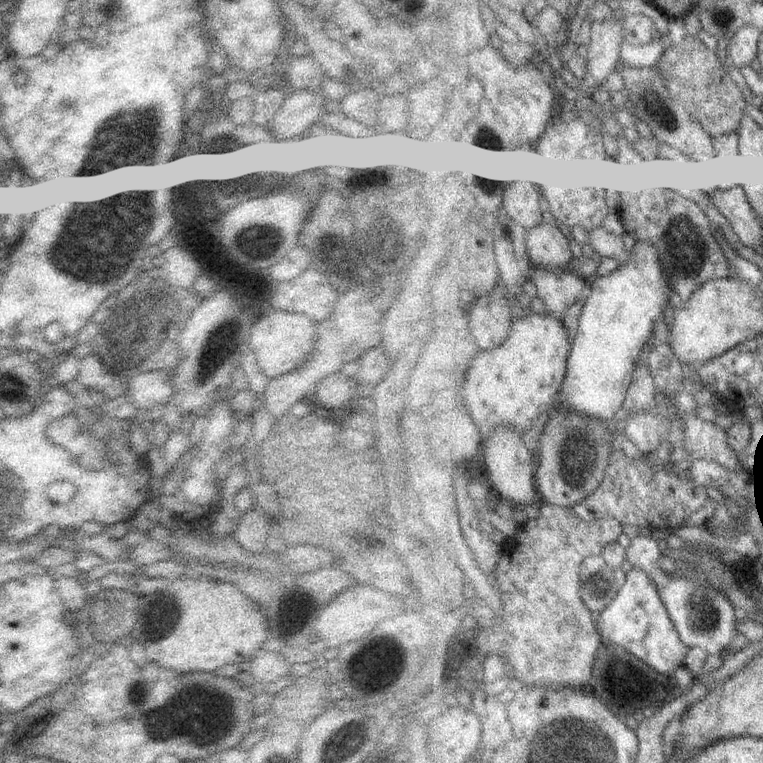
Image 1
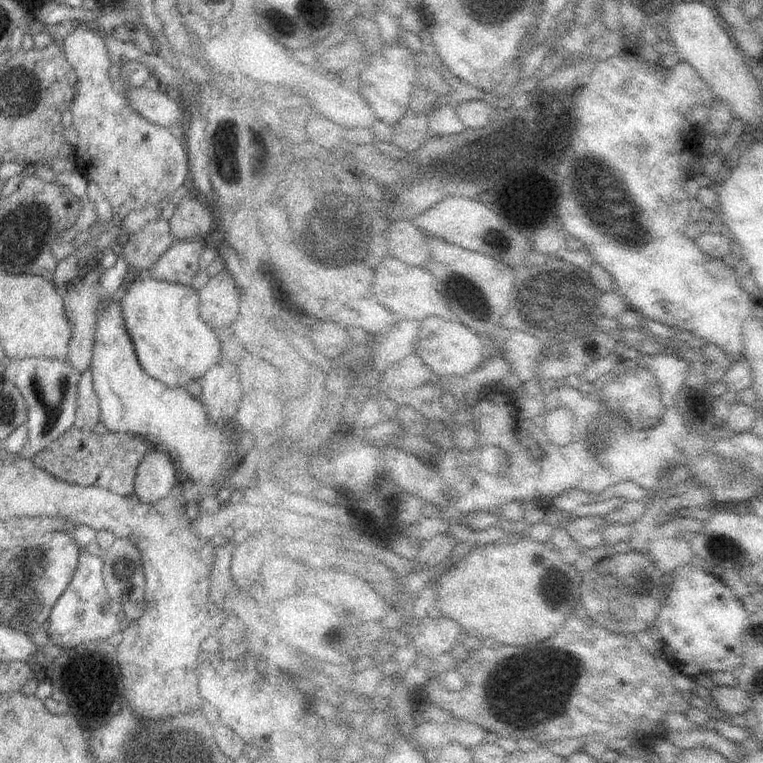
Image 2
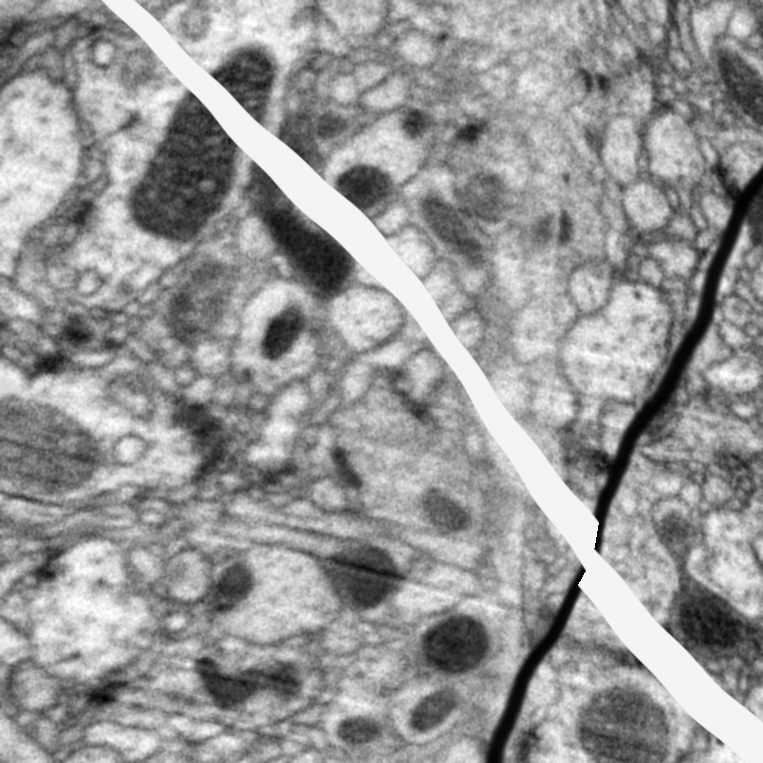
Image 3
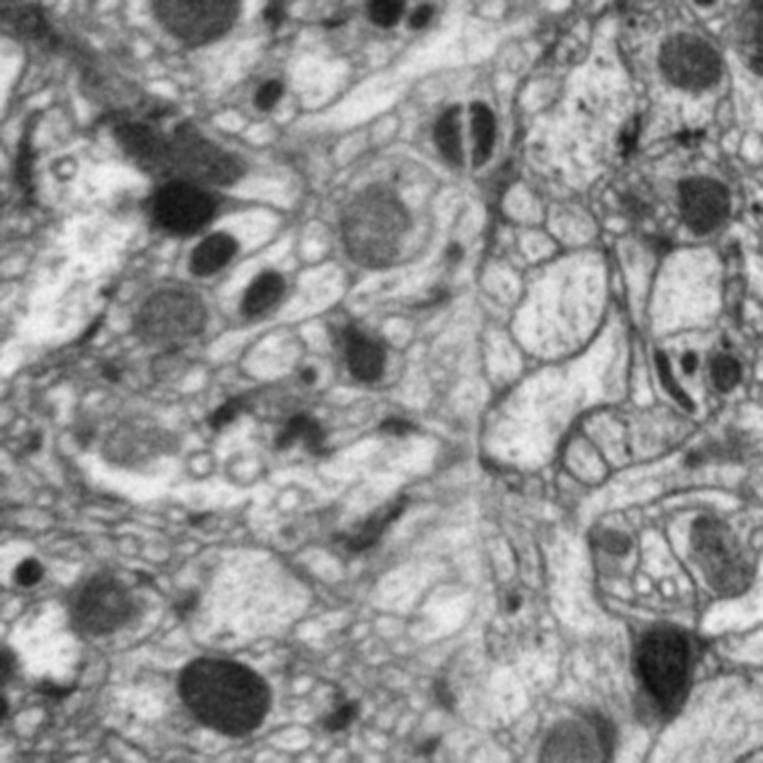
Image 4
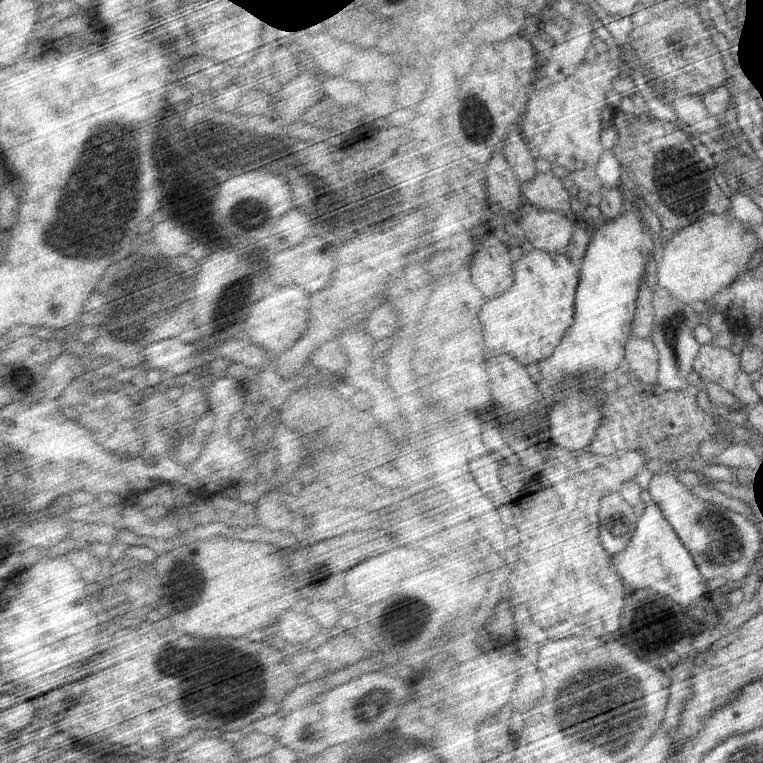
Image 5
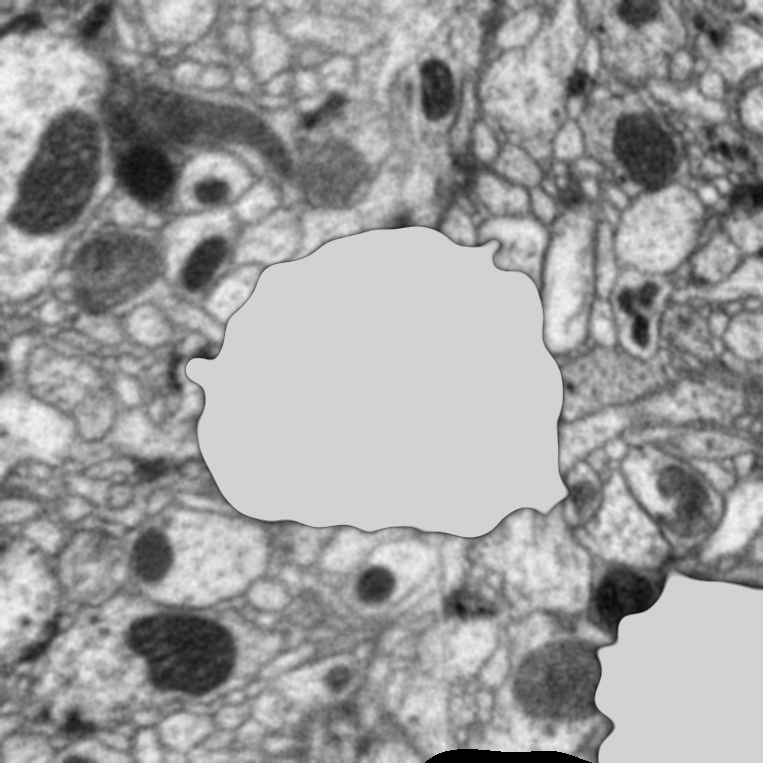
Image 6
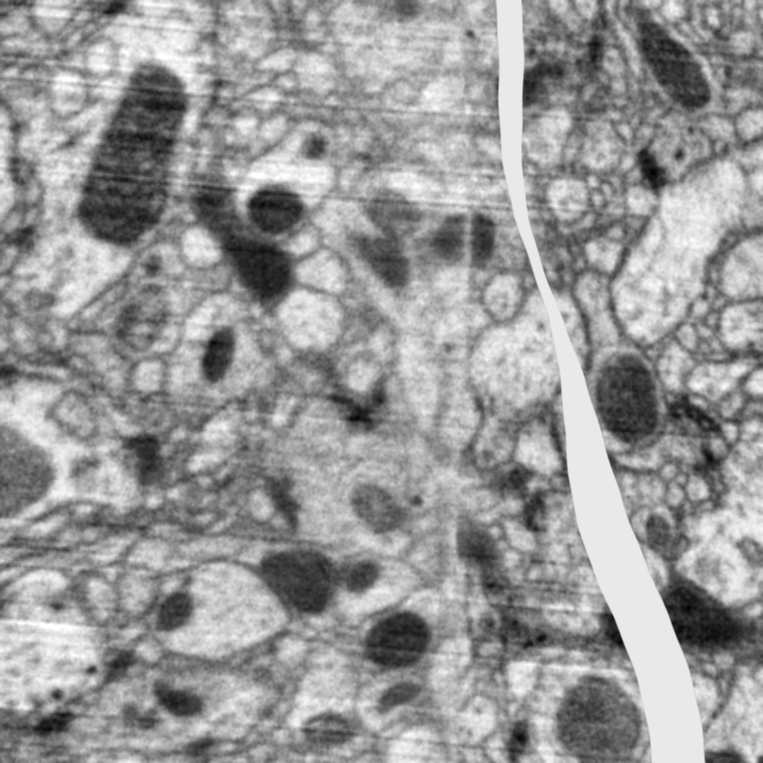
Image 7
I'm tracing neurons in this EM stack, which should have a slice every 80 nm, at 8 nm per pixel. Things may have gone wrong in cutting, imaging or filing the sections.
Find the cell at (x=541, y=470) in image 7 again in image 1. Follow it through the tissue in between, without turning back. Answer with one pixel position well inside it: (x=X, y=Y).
(x=511, y=467)

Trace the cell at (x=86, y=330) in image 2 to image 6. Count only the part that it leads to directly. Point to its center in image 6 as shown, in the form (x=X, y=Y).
(x=608, y=267)

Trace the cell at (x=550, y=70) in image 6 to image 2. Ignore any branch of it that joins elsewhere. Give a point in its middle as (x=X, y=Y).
(x=135, y=163)

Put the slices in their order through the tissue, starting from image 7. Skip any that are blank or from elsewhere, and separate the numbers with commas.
7, 3, 1, 5, 6, 2, 4

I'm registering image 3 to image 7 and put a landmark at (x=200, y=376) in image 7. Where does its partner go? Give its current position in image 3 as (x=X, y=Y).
(x=261, y=366)

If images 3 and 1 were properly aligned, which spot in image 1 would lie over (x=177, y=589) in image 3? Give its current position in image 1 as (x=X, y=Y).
(x=108, y=625)

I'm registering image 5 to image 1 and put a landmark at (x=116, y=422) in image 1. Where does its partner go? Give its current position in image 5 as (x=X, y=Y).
(x=126, y=393)

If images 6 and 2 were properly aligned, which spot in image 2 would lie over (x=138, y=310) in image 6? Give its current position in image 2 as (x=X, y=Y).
(x=542, y=345)

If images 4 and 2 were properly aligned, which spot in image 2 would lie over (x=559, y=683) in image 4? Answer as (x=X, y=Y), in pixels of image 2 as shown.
(x=197, y=701)

